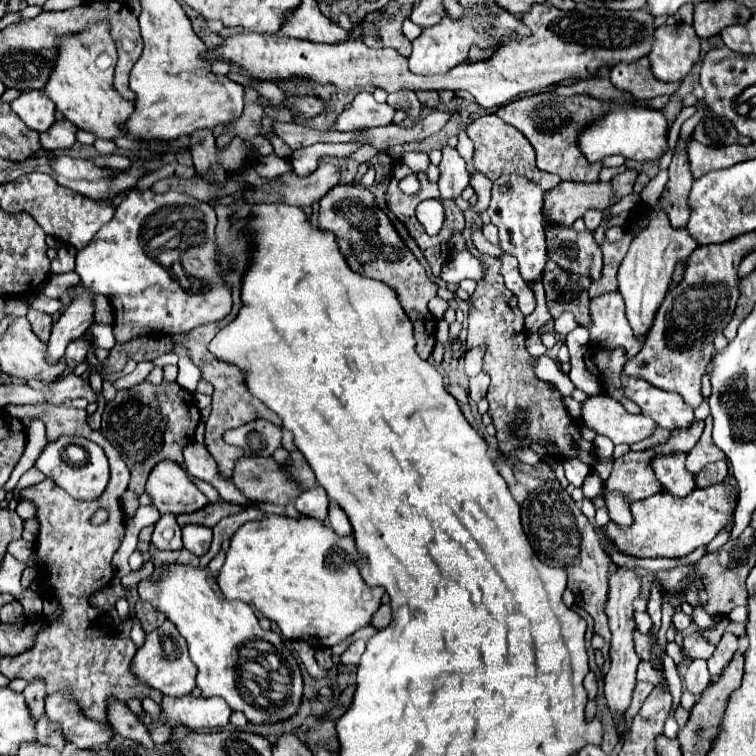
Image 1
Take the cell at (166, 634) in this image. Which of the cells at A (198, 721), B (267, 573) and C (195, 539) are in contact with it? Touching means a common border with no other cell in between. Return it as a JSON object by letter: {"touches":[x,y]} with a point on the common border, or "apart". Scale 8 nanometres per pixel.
{"A":{"touches":[176,697]},"B":"apart","C":"apart"}

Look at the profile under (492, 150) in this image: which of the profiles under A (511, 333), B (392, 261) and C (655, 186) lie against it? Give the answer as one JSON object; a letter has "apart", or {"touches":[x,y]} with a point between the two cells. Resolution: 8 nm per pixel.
{"A":{"touches":[485,176]},"B":"apart","C":"apart"}

